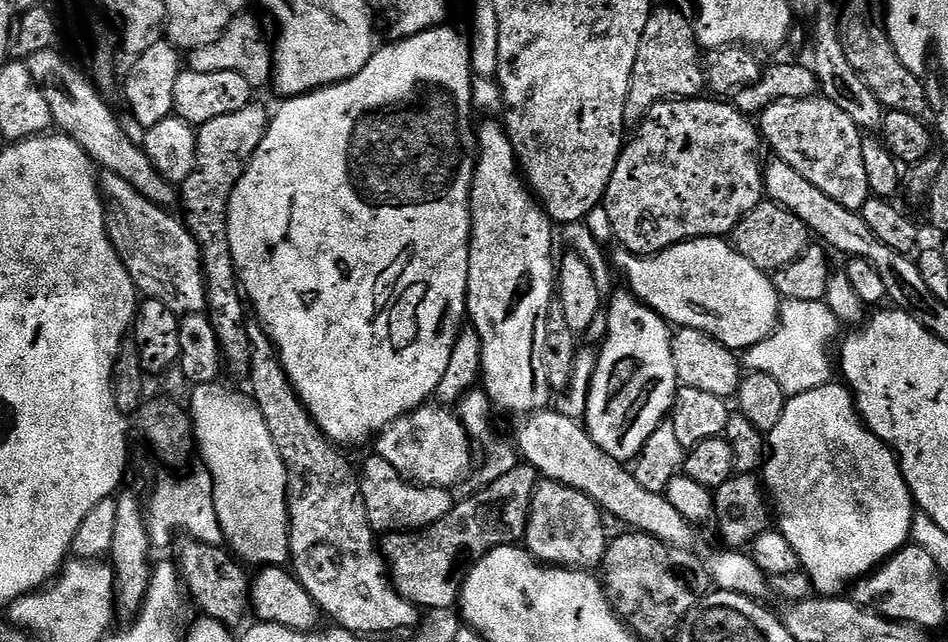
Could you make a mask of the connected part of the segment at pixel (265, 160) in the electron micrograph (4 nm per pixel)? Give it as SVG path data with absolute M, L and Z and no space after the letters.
M449 26L431 28L417 36L411 36L405 40L397 39L396 44L388 44L377 47L373 51L370 62L358 70L356 76L349 80L343 80L341 84L332 84L329 88L318 88L314 92L305 92L302 96L294 96L283 101L277 112L271 117L268 132L262 138L262 142L256 147L252 161L242 174L238 186L234 190L232 200L228 203L228 233L230 234L230 250L236 263L236 272L240 281L243 295L247 303L256 311L255 319L264 327L264 333L274 342L274 346L280 352L280 361L298 394L298 398L306 406L306 410L314 418L319 428L323 428L329 440L337 446L344 444L364 444L380 435L389 424L394 423L415 408L423 408L435 397L438 386L442 382L442 374L446 374L446 366L450 366L450 354L454 350L456 337L462 331L462 325L466 320L468 311L468 244L472 241L472 211L468 205L468 195L472 189L472 179L476 173L476 157L478 155L478 132L472 128L472 63L470 62L470 50L468 40L460 37Z

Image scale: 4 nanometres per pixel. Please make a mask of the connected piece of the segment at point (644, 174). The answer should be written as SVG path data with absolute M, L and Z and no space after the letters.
M677 98L675 100L659 100L659 102L645 114L635 129L636 137L625 143L624 149L620 151L618 162L614 166L614 174L610 178L610 186L606 190L602 205L609 214L610 226L613 228L615 243L626 252L633 252L635 256L653 256L662 250L666 250L675 244L681 244L687 240L701 240L703 236L727 237L737 226L738 222L754 206L765 199L764 170L762 160L756 157L756 151L762 148L762 137L757 125L749 117L736 109L735 103L723 104L723 99L704 100L705 98Z

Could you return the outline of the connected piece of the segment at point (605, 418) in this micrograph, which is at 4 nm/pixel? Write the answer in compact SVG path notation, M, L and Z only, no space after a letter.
M621 290L612 300L612 308L607 309L609 318L608 336L602 342L597 359L594 378L591 379L587 396L587 410L584 425L594 442L610 458L621 462L635 461L650 434L669 419L672 403L676 397L678 381L674 370L672 353L672 333L667 320L662 319L652 308L627 291Z

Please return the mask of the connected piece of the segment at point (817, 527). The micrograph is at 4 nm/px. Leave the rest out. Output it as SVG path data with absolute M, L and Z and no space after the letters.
M829 382L821 386L821 388L810 390L806 394L791 397L784 405L782 418L778 418L778 426L774 426L774 430L767 433L766 448L766 459L762 465L762 480L770 493L771 499L774 501L775 515L776 512L780 515L778 530L784 535L786 542L790 542L790 546L794 546L794 554L798 554L801 569L805 573L808 571L808 576L812 579L813 586L817 588L815 591L819 595L833 598L839 597L843 593L840 591L843 590L844 584L846 588L846 586L859 580L861 576L868 575L877 566L883 564L888 557L894 555L909 543L912 534L914 501L912 491L908 489L904 481L899 459L888 445L881 442L865 426L859 412L856 411L856 401L853 400L852 393L848 391L843 383Z

